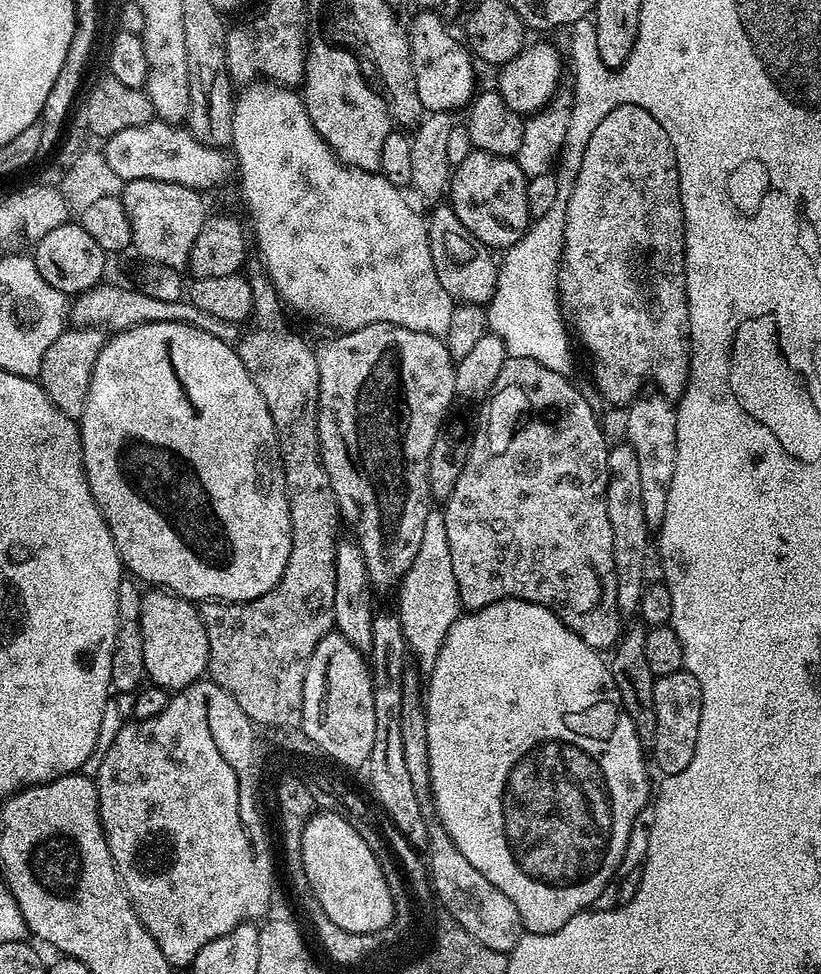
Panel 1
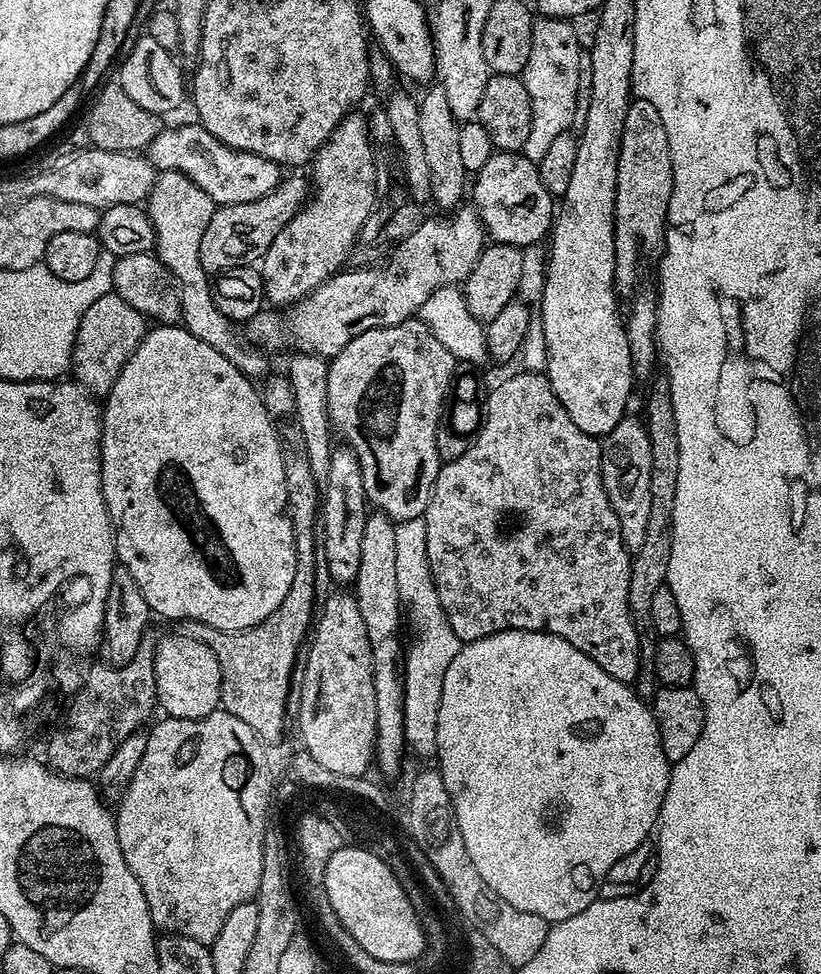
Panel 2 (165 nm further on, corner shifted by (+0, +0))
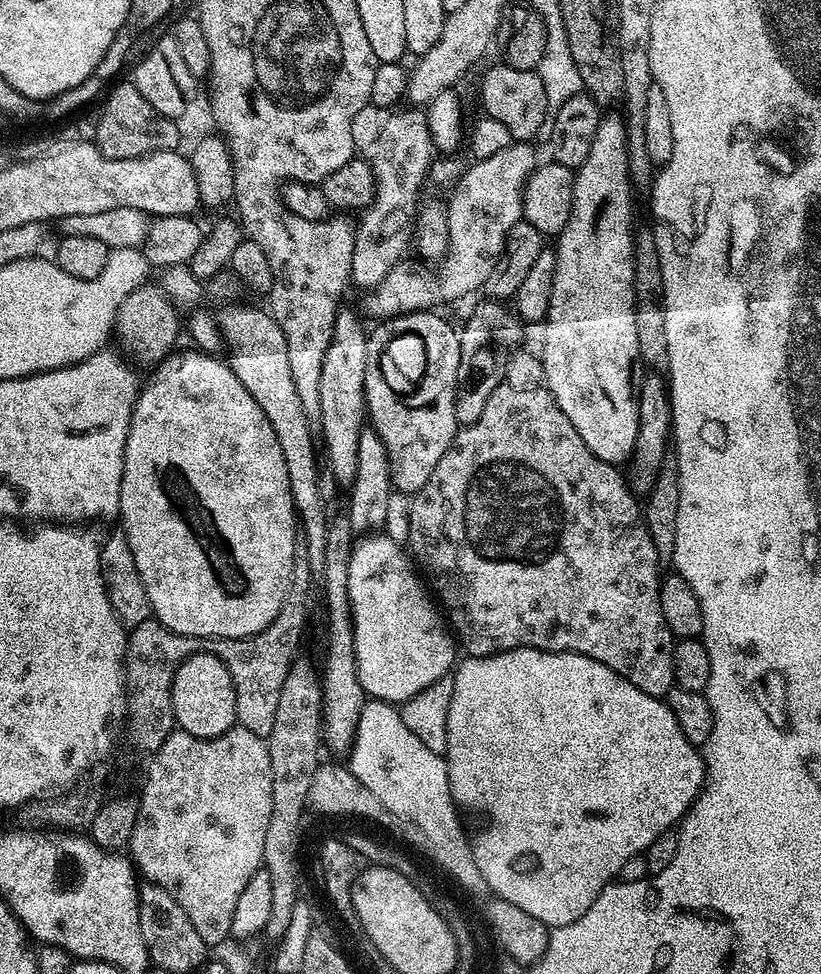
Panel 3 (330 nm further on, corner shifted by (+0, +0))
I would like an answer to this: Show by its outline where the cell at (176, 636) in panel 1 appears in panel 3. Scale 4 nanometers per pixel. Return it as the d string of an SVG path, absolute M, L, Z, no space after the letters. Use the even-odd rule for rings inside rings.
M195 651L180 663L172 679L172 716L177 720L179 731L189 732L203 740L220 736L236 724L236 699L234 686L226 666L214 654Z

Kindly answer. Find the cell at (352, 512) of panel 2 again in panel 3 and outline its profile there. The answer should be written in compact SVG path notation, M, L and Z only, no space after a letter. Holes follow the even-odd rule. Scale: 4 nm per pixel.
M340 310L334 322L332 341L322 363L322 378L319 381L321 418L318 428L324 431L322 452L328 455L327 471L344 490L348 490L354 482L358 469L359 436L366 429L364 383L367 345L368 332L363 322L354 313Z

